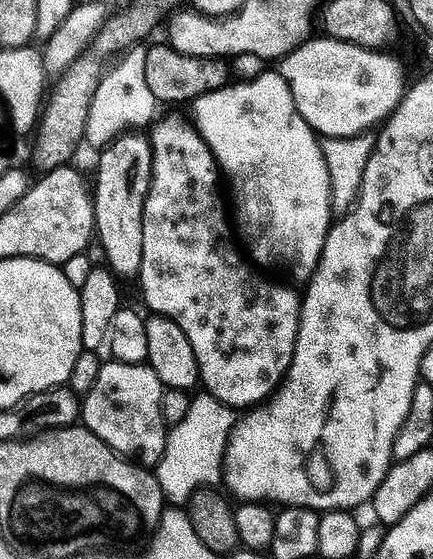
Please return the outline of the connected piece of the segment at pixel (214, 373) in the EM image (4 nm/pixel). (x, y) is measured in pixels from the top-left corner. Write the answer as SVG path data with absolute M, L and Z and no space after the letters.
M177 117L161 119L151 129L153 181L143 211L143 261L139 284L149 304L148 312L173 320L183 329L198 359L203 387L221 383L223 389L227 389L241 385L241 377L267 377L269 369L265 369L265 355L261 351L265 339L273 341L277 313L295 313L295 303L303 303L302 294L260 277L256 273L258 270L243 256L242 250L233 246L235 233L232 228L225 232L225 237L223 233L219 237L219 231L223 231L221 219L227 212L227 201L221 198L223 174L217 160L213 158L208 143L188 120L180 121Z

